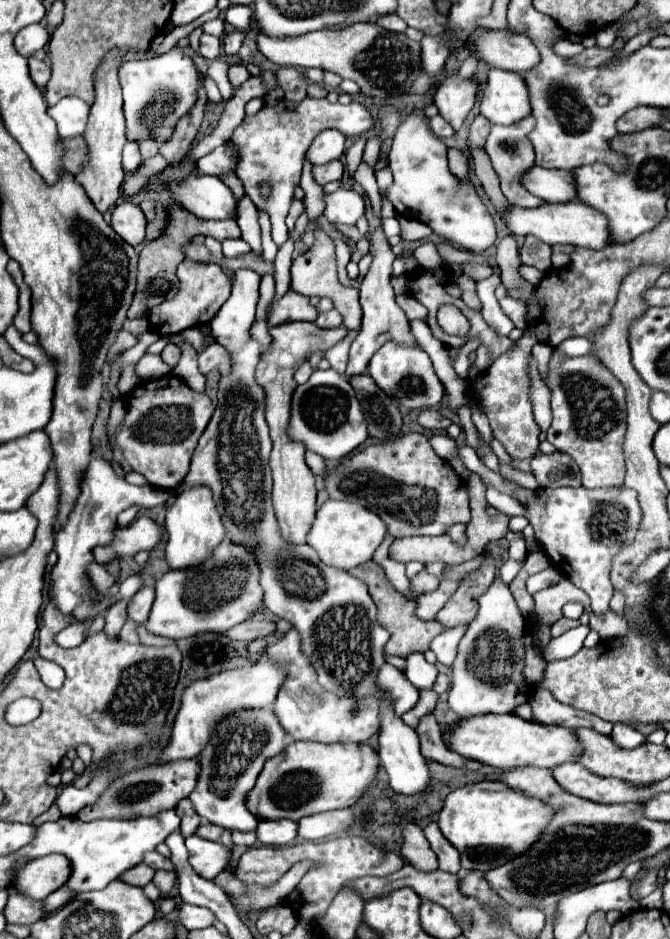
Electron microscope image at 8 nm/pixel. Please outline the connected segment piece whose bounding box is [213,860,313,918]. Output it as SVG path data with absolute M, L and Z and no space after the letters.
M307 860L297 862L285 873L281 882L275 882L271 886L247 886L245 882L239 882L233 874L233 868L227 866L227 870L223 870L223 874L217 874L213 878L213 882L229 896L237 914L243 918L247 912L269 908L269 906L274 906L286 900L288 895L296 889L301 878L303 878L303 874L311 866L313 864L307 862Z

